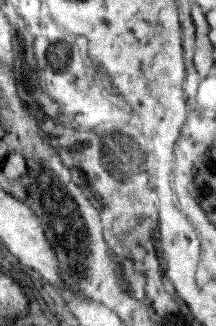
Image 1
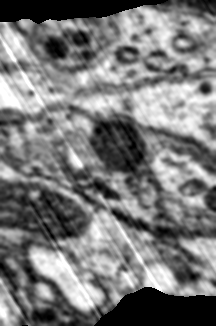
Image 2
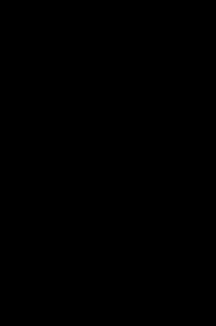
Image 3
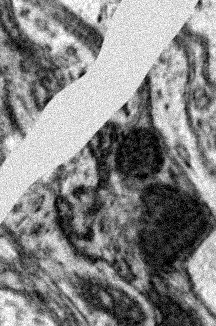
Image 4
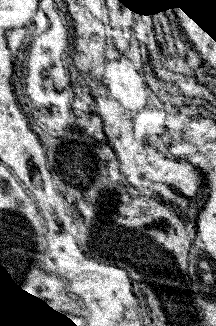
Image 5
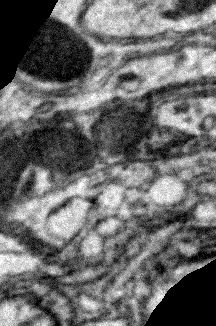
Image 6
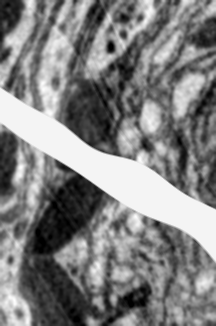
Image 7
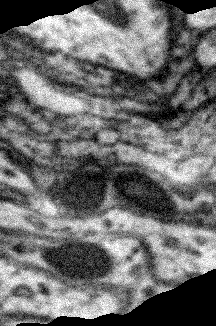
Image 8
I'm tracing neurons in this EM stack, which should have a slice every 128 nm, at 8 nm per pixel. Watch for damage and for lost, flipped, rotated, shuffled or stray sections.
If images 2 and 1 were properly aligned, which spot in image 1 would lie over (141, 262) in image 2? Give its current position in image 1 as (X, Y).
(5, 140)

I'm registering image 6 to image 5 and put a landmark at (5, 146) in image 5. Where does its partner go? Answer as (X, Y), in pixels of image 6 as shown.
(145, 66)

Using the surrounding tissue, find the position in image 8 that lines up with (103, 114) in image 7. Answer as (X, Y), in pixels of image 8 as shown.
(78, 178)

